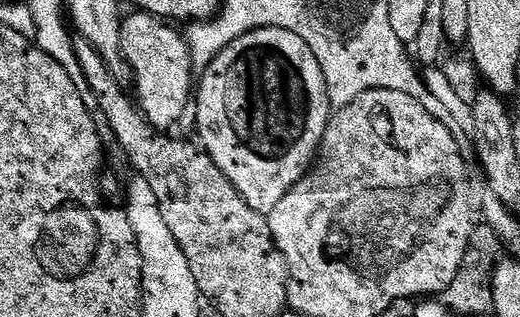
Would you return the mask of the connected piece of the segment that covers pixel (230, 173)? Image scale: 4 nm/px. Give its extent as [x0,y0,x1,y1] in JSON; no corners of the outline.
[193,28,333,214]

